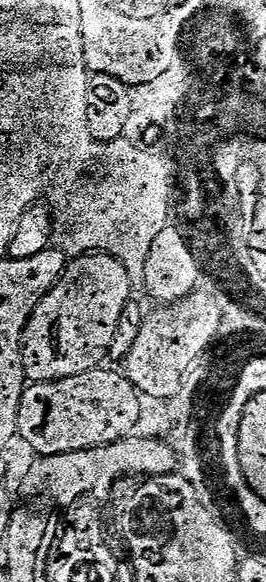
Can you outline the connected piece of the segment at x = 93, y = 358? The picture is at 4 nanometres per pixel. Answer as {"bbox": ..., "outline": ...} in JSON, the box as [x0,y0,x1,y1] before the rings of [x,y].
{"bbox":[24,251,134,382],"outline":[[[99,251],[89,254],[89,257],[80,257],[77,261],[69,260],[62,280],[38,303],[24,328],[24,376],[29,382],[57,381],[73,377],[97,368],[108,356],[108,349],[114,342],[114,333],[118,331],[119,319],[123,317],[123,309],[128,301],[133,300],[134,279],[116,257]]]}

